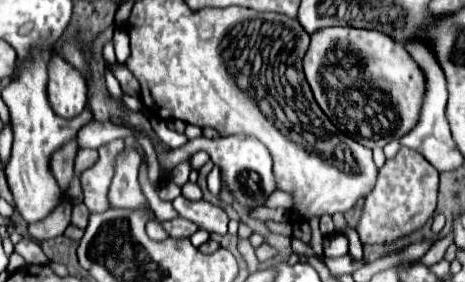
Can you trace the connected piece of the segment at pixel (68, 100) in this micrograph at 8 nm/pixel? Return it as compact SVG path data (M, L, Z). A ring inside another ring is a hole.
M58 55L48 63L48 101L62 119L74 119L86 105L86 81Z

